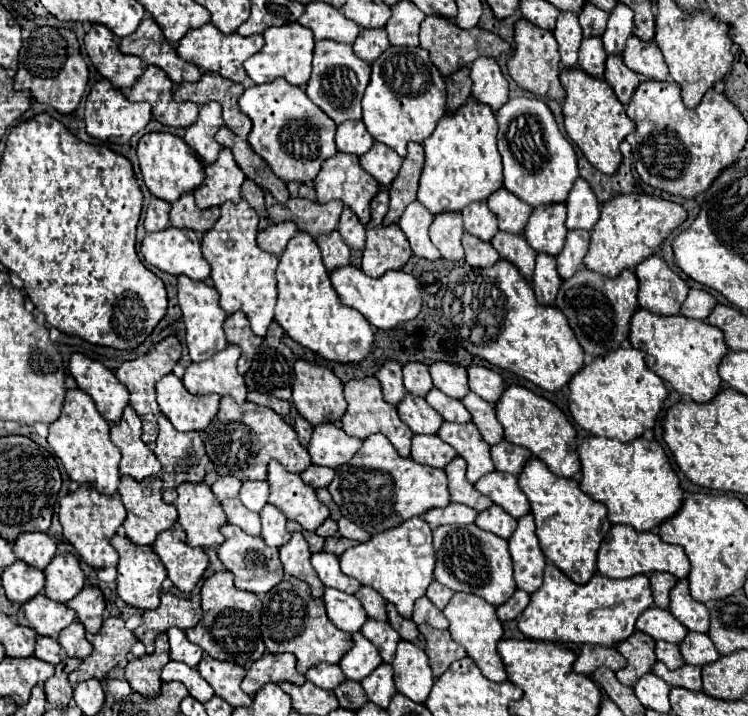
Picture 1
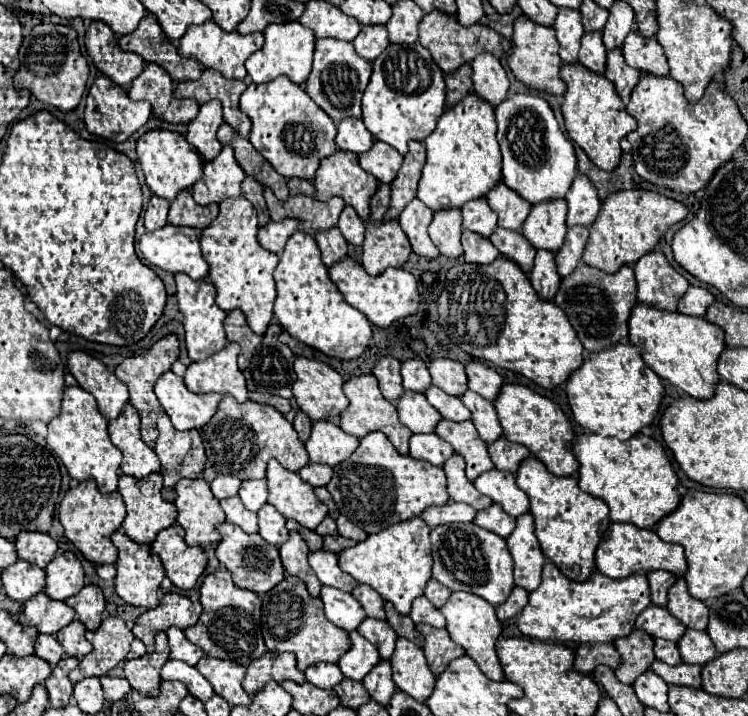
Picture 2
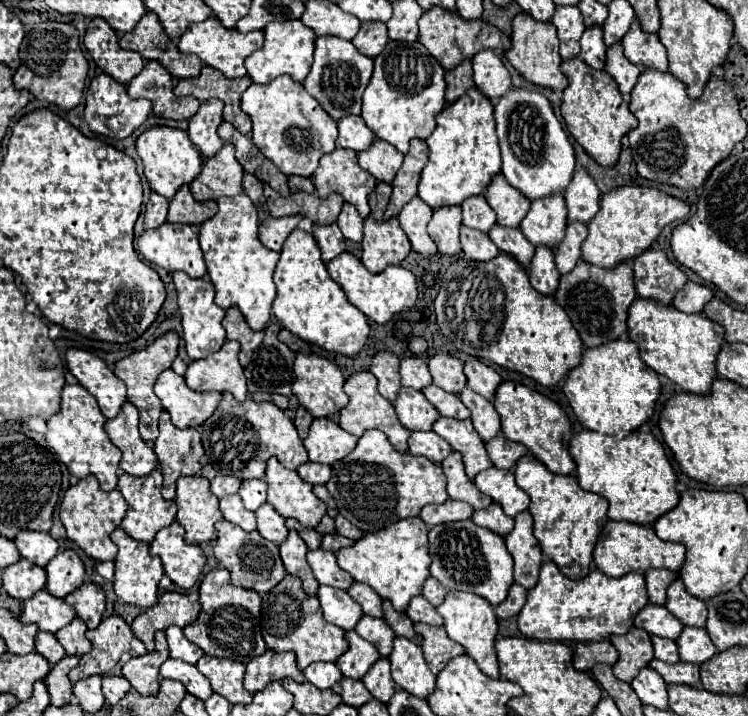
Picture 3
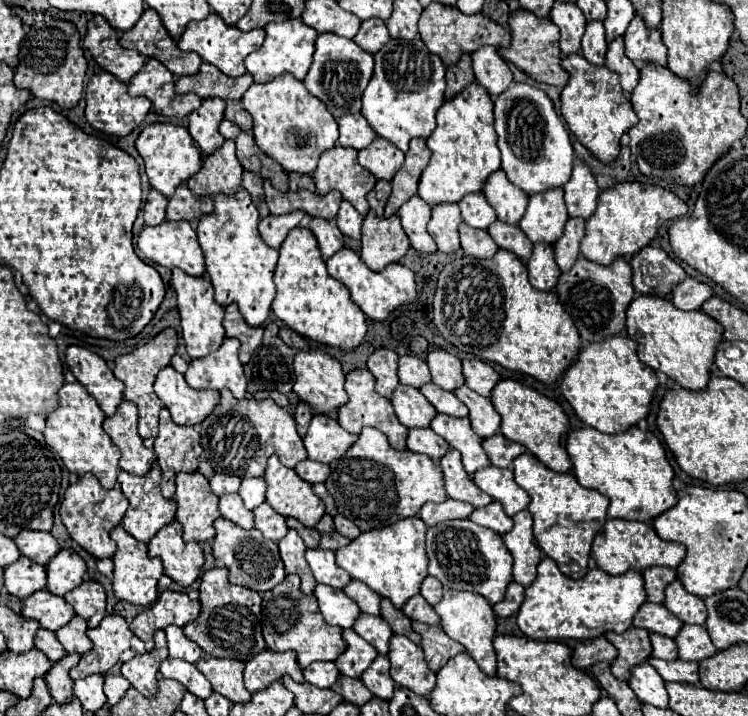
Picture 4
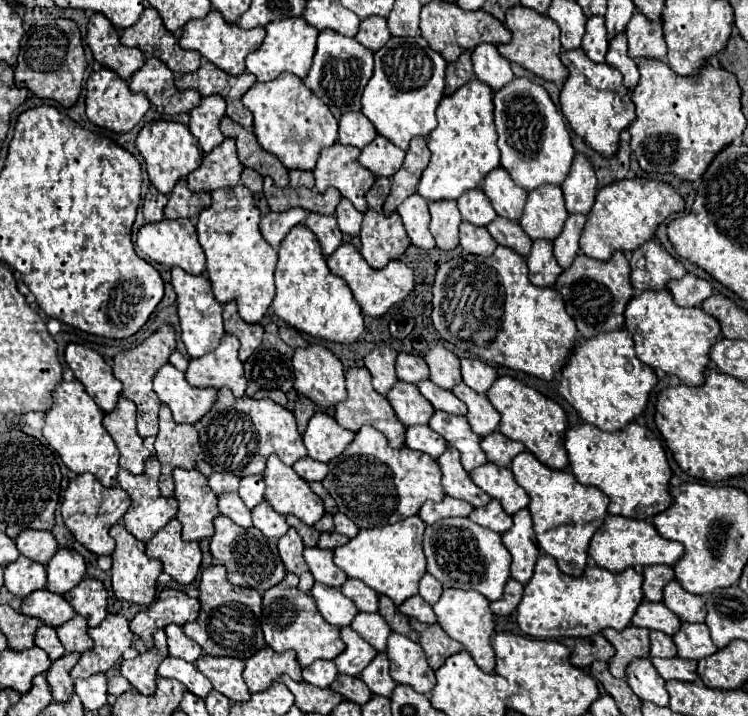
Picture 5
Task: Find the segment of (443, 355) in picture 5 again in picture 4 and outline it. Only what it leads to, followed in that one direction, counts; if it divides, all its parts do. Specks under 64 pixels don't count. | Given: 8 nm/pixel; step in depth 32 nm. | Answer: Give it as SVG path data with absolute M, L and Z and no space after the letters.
M434 348L432 352L428 352L426 362L430 366L430 374L432 374L432 382L444 390L454 390L458 386L464 384L464 376L462 376L462 366L460 360L442 350L442 348Z

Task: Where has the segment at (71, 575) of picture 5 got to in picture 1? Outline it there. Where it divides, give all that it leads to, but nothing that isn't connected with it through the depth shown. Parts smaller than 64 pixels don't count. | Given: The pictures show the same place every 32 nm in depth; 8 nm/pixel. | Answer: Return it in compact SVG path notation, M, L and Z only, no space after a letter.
M56 554L46 566L44 594L56 602L68 602L84 588L84 572L74 554Z

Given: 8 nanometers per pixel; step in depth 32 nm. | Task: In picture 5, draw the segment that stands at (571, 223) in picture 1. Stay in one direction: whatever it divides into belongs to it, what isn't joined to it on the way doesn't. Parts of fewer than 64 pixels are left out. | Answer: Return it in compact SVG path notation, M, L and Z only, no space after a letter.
M576 152L572 168L560 188L564 192L568 212L582 212L582 214L590 212L594 196L598 192L598 180L592 162L582 152Z

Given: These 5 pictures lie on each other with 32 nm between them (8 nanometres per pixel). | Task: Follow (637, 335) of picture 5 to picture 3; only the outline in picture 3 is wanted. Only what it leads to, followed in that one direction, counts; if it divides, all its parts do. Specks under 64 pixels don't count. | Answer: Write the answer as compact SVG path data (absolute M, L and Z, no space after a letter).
M636 298L628 310L628 336L638 344L640 358L654 372L668 376L686 392L710 392L710 384L716 378L716 354L724 342L724 328L720 324L708 320L704 314L684 314L676 308L664 308L662 304L656 304L656 300Z

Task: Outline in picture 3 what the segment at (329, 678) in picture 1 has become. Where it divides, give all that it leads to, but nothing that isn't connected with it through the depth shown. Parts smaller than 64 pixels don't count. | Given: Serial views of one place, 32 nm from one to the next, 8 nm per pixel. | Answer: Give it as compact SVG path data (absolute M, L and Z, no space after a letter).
M314 662L304 670L304 676L316 688L332 688L342 678L342 672L334 662Z

